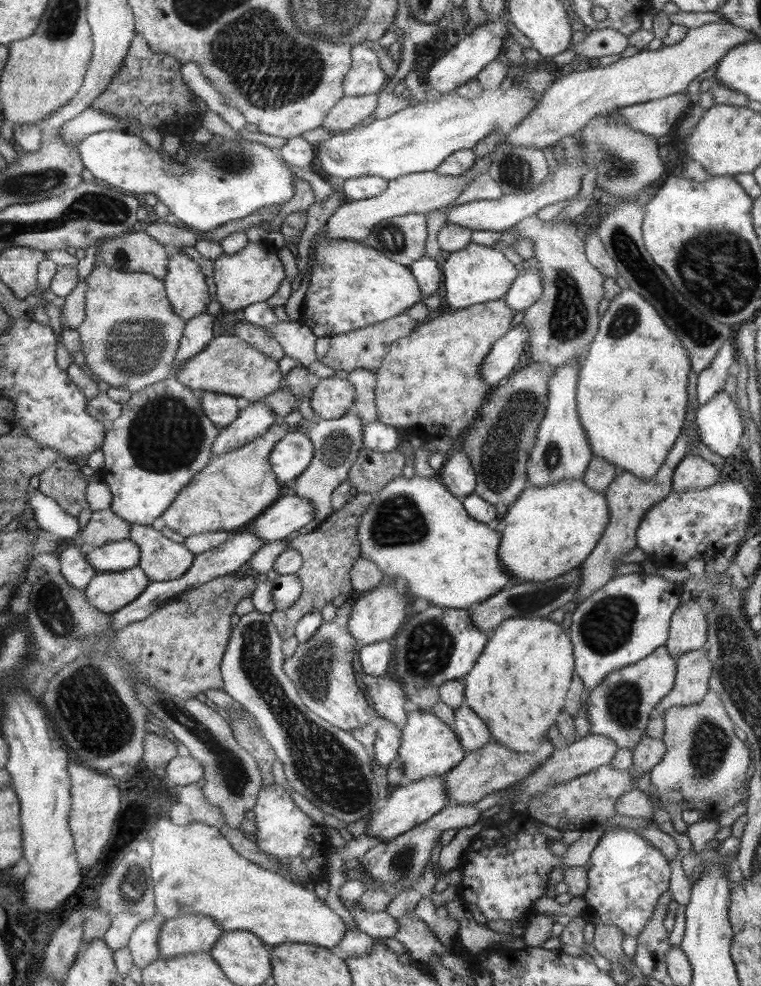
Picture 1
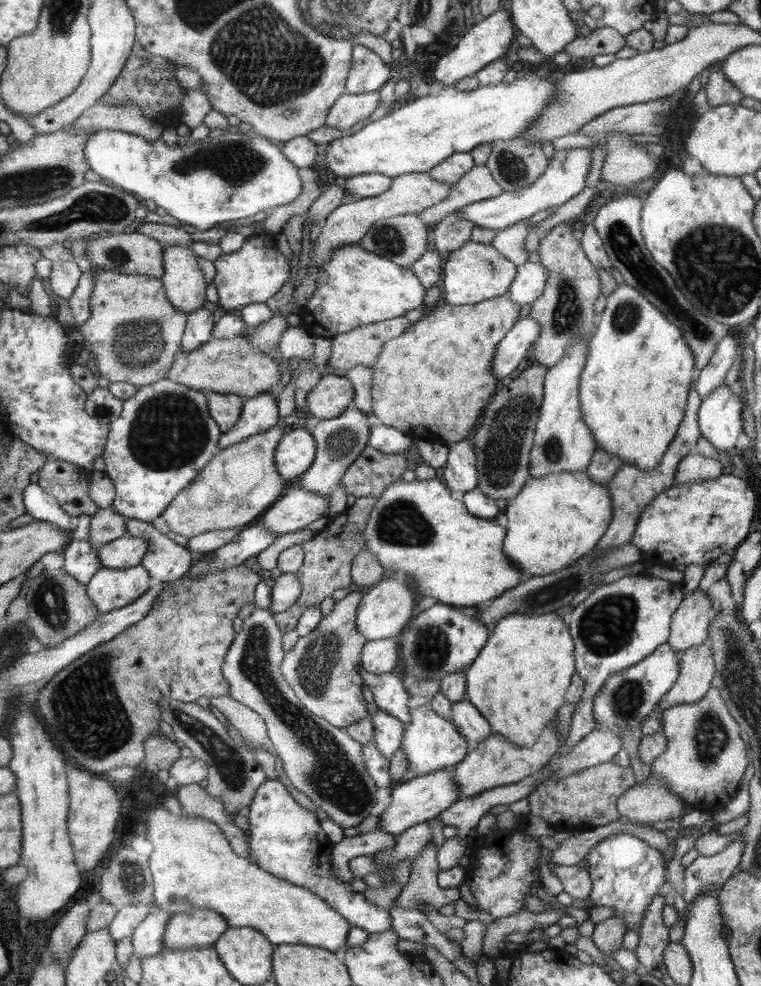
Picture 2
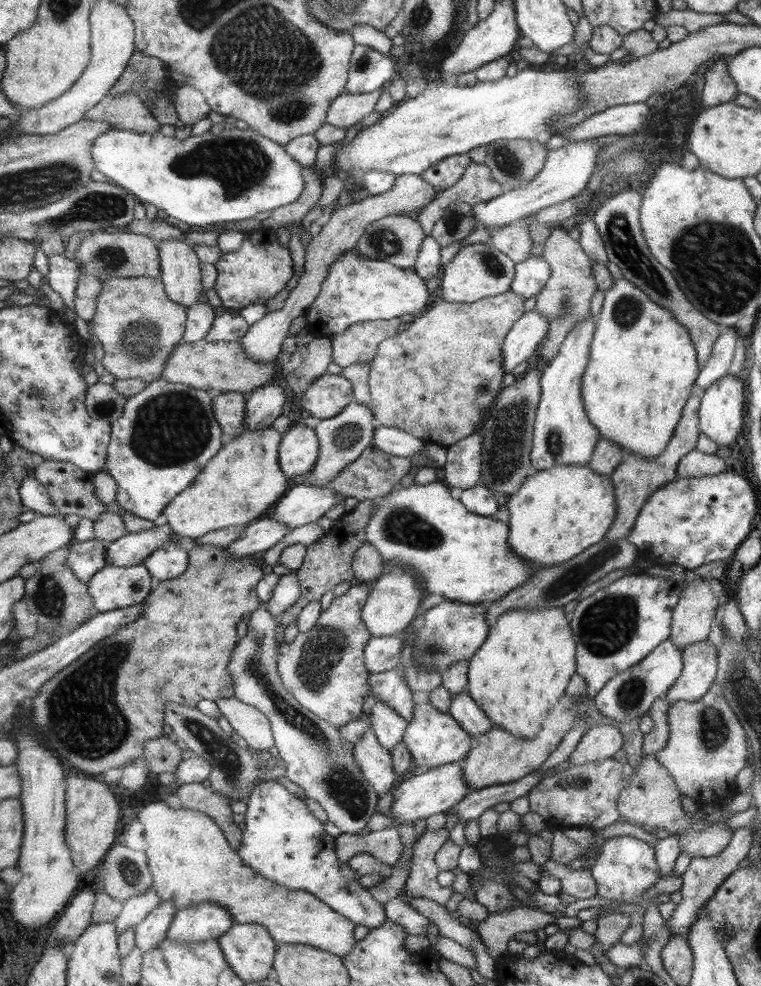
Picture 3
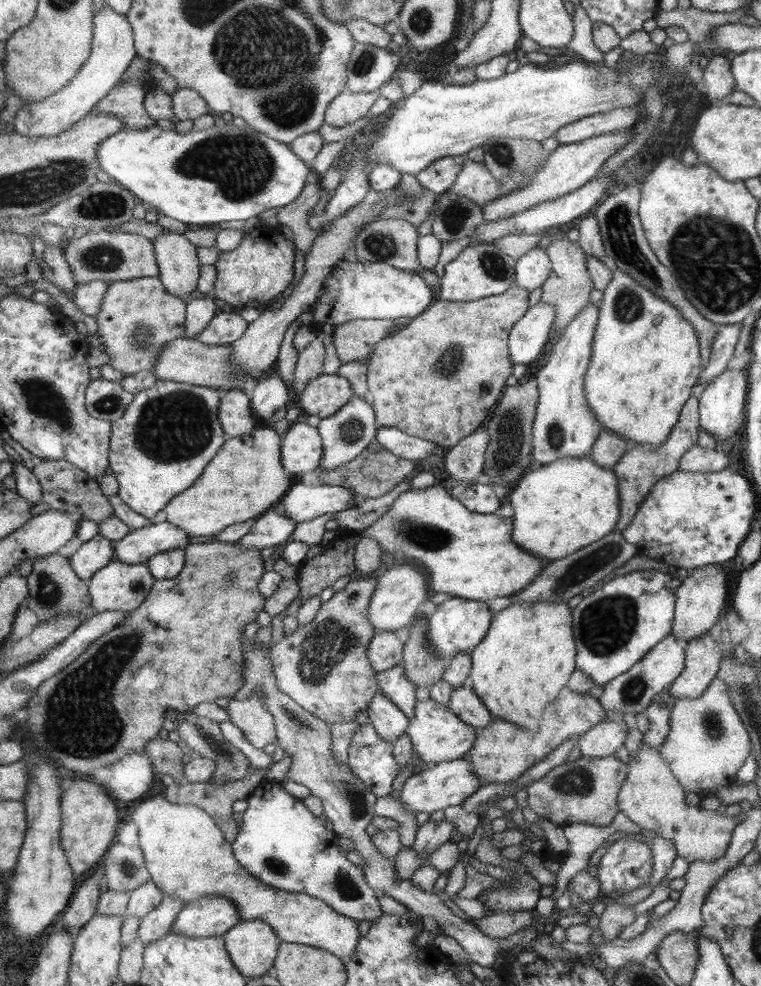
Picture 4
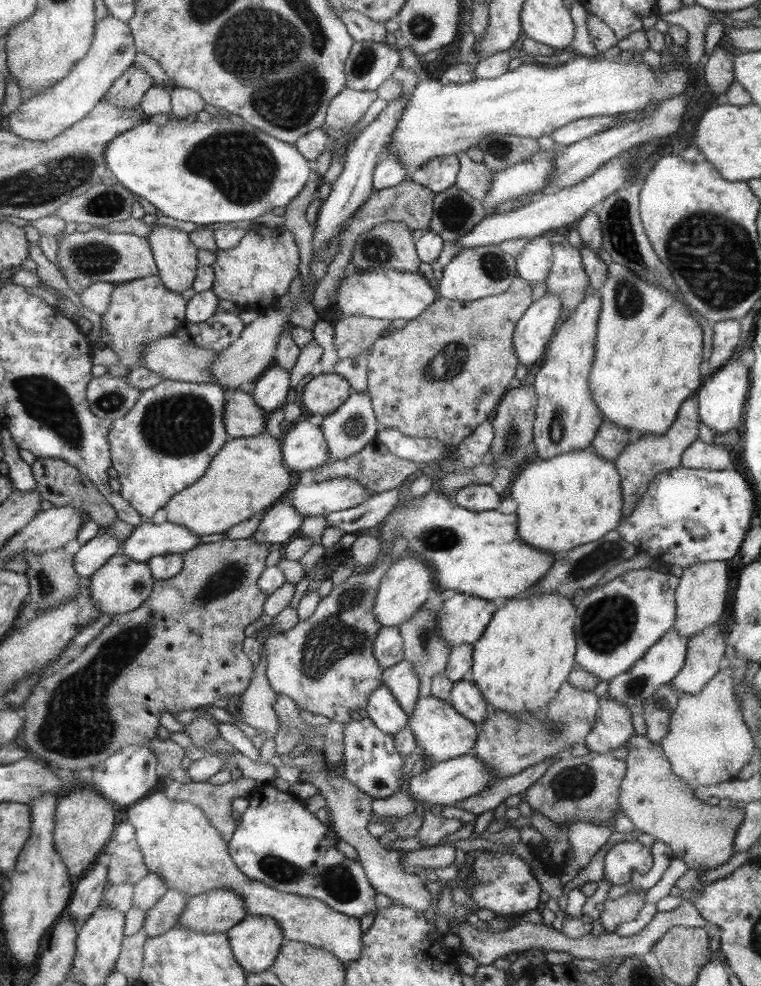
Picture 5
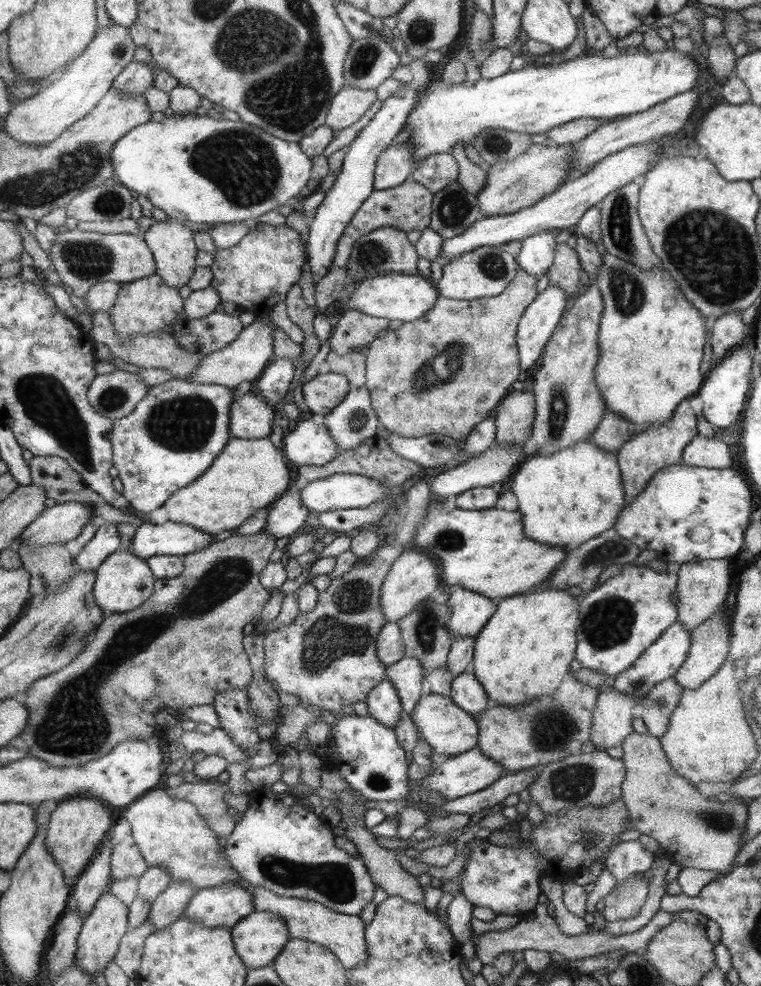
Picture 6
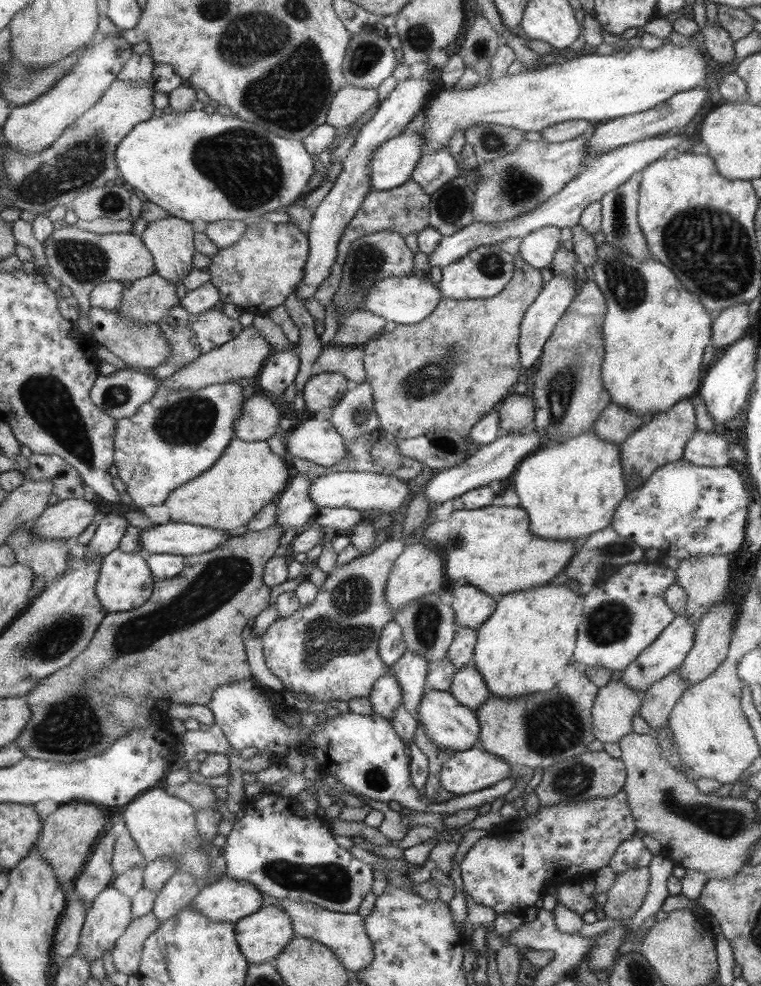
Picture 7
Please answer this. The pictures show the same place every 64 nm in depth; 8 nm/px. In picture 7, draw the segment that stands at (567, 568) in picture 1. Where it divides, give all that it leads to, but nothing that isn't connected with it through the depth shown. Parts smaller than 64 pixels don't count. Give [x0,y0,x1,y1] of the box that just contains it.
[511,431,628,548]

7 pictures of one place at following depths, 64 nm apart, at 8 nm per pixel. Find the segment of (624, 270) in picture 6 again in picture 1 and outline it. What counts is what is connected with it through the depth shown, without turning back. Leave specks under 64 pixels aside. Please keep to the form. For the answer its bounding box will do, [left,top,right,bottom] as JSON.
[576,288,691,480]

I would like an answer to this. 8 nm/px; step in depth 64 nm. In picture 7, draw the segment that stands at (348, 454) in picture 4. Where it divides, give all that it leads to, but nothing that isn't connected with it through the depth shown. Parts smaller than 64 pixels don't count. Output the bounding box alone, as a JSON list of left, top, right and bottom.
[330,382,381,443]

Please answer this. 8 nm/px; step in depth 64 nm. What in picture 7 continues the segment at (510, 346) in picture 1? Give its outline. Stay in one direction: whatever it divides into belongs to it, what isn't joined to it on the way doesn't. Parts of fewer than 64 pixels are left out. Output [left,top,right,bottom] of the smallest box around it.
[519,277,581,369]

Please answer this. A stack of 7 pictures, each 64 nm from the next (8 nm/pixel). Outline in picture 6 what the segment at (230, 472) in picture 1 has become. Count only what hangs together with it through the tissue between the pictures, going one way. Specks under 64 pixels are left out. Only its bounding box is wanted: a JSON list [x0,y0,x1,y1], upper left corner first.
[165,437,293,535]

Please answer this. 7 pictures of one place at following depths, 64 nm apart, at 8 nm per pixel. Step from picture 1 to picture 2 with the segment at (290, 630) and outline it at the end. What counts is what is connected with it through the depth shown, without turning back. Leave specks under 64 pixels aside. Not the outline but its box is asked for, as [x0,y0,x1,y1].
[273,496,376,634]

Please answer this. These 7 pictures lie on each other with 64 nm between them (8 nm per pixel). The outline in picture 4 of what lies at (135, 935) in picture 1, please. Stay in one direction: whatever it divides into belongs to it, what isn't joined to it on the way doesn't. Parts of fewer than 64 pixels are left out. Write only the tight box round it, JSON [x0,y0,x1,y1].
[137,896,184,945]

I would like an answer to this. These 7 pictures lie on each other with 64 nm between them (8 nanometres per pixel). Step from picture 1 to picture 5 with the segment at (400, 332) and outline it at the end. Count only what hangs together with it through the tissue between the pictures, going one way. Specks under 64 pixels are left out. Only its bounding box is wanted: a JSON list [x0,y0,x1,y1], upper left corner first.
[333,314,393,359]

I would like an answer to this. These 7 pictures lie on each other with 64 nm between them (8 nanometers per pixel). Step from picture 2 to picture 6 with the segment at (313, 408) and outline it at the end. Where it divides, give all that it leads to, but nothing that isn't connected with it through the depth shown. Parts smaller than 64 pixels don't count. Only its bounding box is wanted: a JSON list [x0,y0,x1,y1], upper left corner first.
[303,373,350,415]

